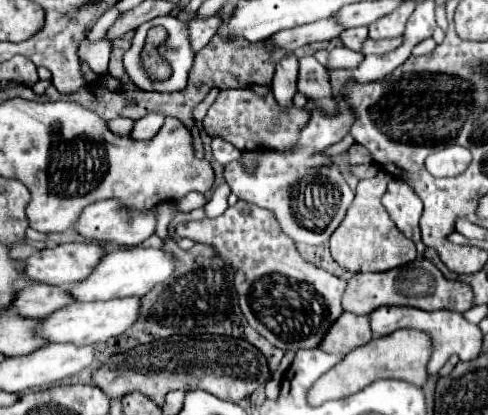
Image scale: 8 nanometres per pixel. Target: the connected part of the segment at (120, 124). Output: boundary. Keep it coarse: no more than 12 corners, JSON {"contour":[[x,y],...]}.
{"contour":[[131,118],[109,120],[109,128],[121,136],[131,134]]}

